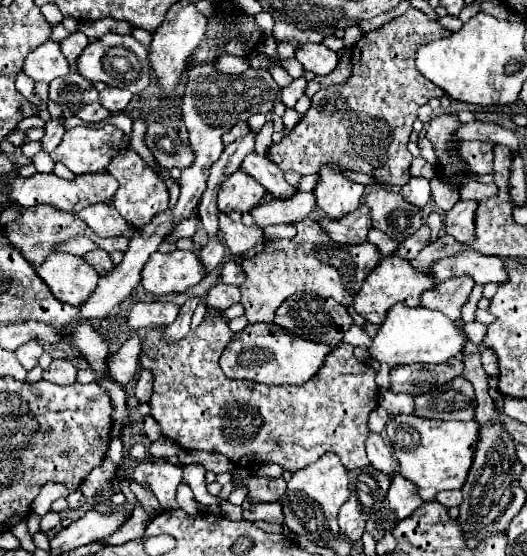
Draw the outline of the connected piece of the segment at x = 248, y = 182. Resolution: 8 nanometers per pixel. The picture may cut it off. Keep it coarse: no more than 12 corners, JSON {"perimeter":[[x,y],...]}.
{"perimeter":[[242,170],[220,186],[218,210],[248,212],[264,188]]}

